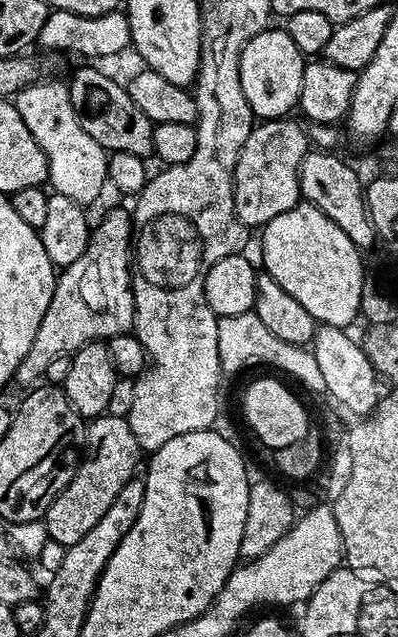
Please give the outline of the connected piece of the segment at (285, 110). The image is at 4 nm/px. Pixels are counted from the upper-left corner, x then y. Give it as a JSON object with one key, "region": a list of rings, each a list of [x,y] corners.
{"region":[[[266,28],[254,36],[243,48],[239,60],[239,80],[243,84],[243,96],[247,96],[247,104],[251,104],[254,119],[268,120],[270,118],[284,118],[292,115],[298,109],[299,88],[303,88],[303,72],[307,61],[306,55],[299,48],[295,48],[295,40],[283,28]]]}

